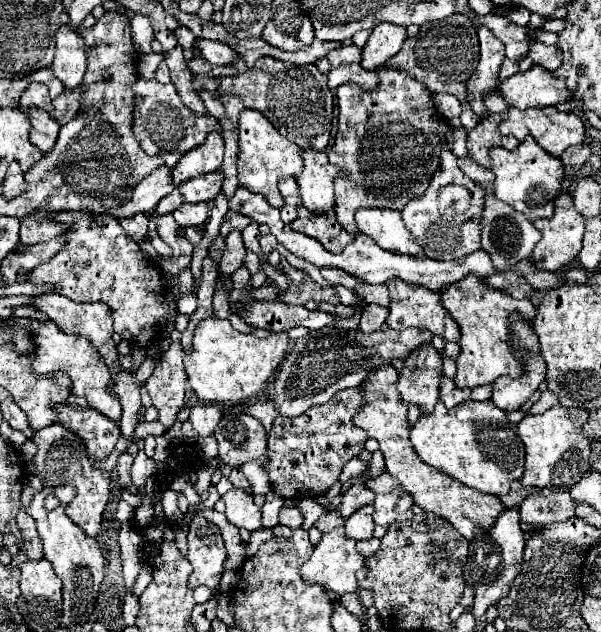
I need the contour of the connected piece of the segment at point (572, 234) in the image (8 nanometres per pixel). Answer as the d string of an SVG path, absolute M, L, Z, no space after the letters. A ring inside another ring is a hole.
M559 192L559 196L555 198L555 214L553 214L553 218L549 218L549 220L535 220L535 228L543 234L541 242L533 250L533 264L539 270L557 272L557 270L565 268L567 264L571 264L579 256L585 226L583 226L583 216L575 210L571 194Z

